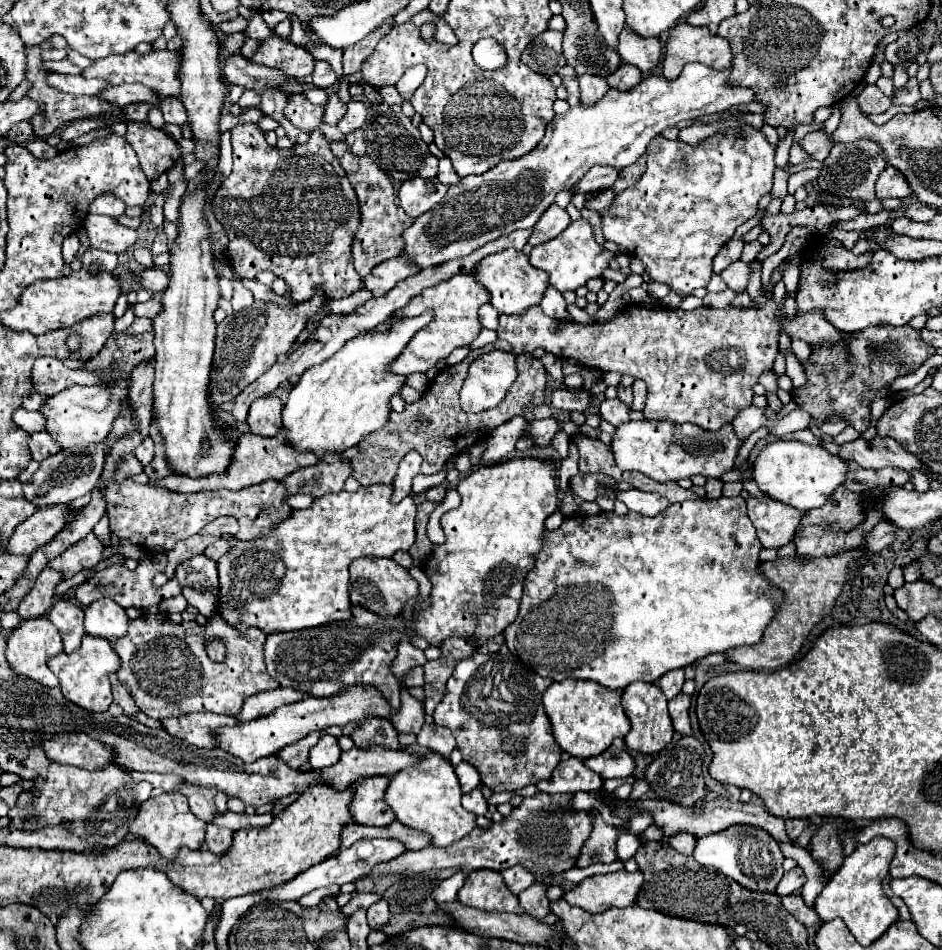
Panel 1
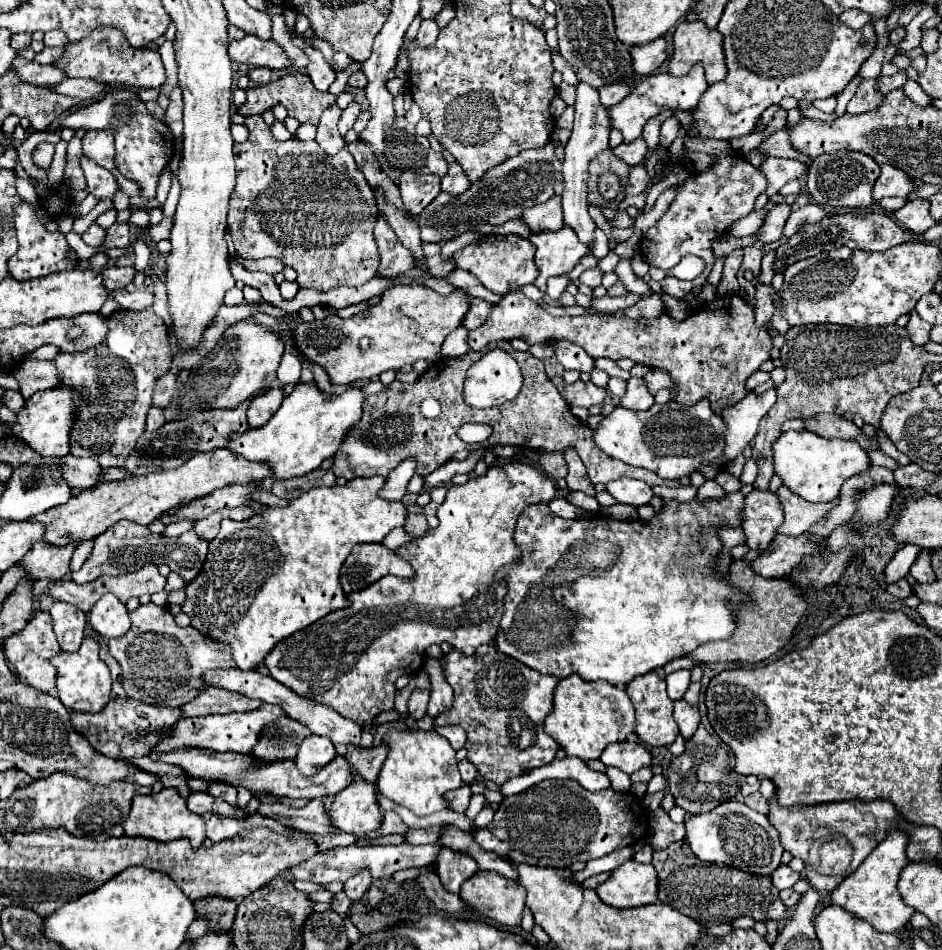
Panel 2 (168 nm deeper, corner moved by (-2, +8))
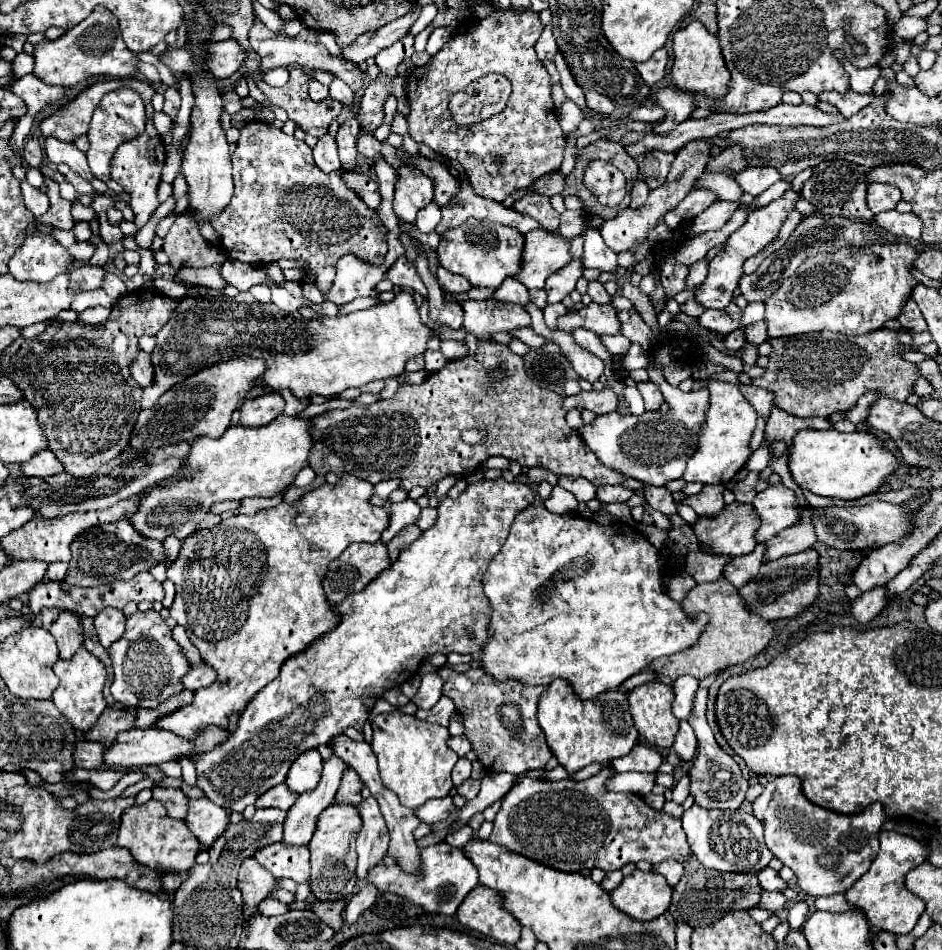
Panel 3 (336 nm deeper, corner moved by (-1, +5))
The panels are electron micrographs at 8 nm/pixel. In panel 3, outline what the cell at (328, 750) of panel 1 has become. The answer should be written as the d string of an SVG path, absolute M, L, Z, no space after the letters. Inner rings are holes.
M309 749L307 753L299 755L293 761L285 785L289 787L289 791L299 793L299 795L305 791L313 791L319 785L321 769L323 769L323 759L321 759L319 751Z

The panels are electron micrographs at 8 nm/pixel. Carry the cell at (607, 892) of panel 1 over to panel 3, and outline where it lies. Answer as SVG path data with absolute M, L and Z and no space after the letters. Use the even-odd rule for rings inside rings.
M635 869L623 879L619 889L611 891L611 901L619 911L639 921L653 921L661 917L671 905L671 887L663 875Z

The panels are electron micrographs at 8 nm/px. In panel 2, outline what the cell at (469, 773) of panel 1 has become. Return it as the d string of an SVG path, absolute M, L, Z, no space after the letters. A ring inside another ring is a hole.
M464 758L462 762L458 762L458 770L460 770L460 774L462 774L462 780L464 780L464 784L472 784L472 782L476 780L476 776L478 776L478 770L476 770L476 766L474 766L472 762L468 762L466 758Z

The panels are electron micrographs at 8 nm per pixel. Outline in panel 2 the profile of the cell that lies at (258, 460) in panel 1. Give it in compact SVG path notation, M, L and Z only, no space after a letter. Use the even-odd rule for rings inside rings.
M216 448L210 452L194 454L188 462L184 462L178 468L158 470L146 476L134 476L126 480L98 484L92 490L72 496L64 506L46 510L44 514L38 514L32 520L44 522L46 542L64 546L64 544L78 542L78 540L80 542L90 540L102 534L112 524L116 524L118 520L130 520L130 522L146 526L158 520L158 516L170 510L172 506L180 502L192 502L200 496L210 494L214 488L224 488L230 484L248 484L248 482L258 482L264 478L272 478L272 466L268 462L252 462L226 448Z

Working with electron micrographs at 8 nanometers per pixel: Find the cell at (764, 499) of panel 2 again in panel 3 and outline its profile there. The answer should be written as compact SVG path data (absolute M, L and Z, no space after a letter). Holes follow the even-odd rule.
M733 503L713 519L701 517L693 529L703 551L711 555L737 557L755 549L757 527L759 517L755 517L755 509L751 509L751 505Z

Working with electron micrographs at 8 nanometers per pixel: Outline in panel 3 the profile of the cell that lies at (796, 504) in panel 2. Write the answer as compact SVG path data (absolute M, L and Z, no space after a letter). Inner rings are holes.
M781 483L769 485L763 493L757 493L751 505L761 519L761 525L755 531L757 543L775 537L775 533L791 527L797 521L795 495L791 493L791 489L783 489Z

